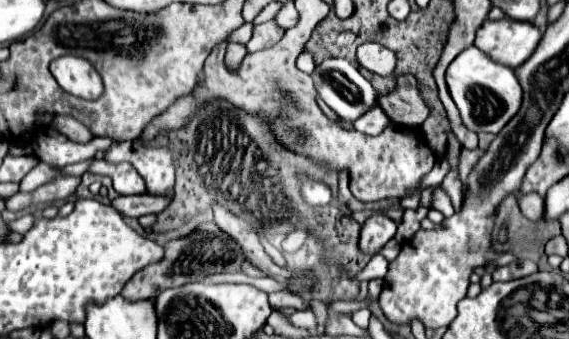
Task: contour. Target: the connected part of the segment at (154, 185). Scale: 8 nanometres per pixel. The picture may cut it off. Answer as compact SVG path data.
M121 141L105 151L105 161L129 161L147 183L151 195L169 195L175 183L173 155L165 147L145 147L145 143Z

